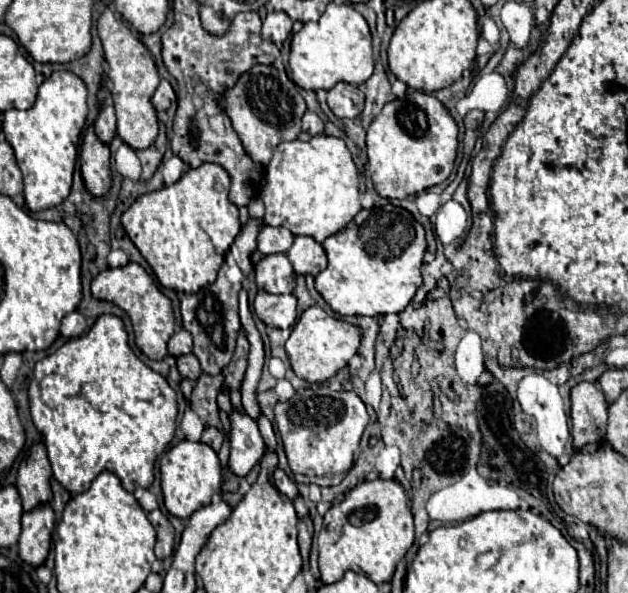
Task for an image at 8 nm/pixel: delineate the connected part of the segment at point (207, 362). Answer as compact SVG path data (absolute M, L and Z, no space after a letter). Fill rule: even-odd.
M223 263L219 277L215 283L203 287L195 295L185 295L181 299L181 321L183 327L193 335L193 355L199 359L203 373L207 375L219 375L223 367L233 357L235 351L235 339L241 329L239 323L239 309L237 309L237 293L241 289L241 283L231 283L227 279L229 265Z

